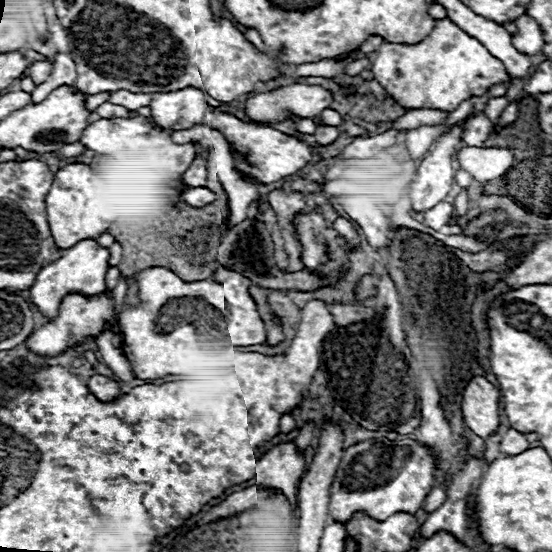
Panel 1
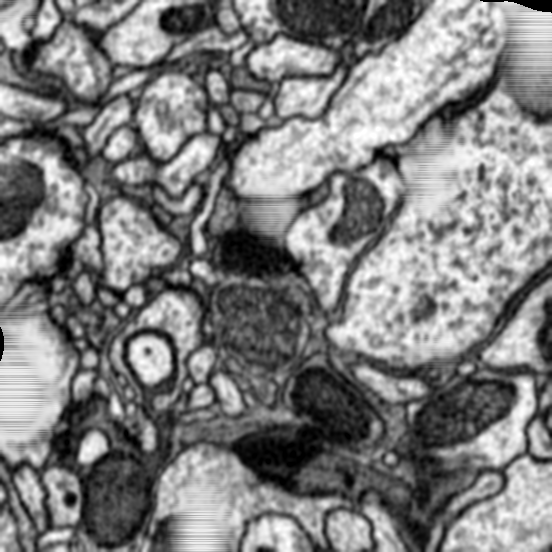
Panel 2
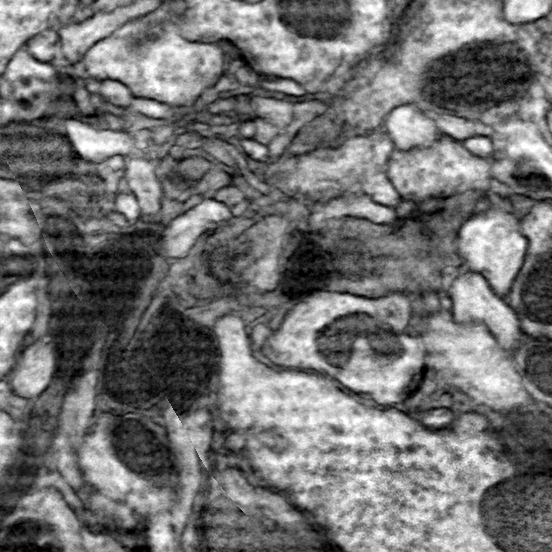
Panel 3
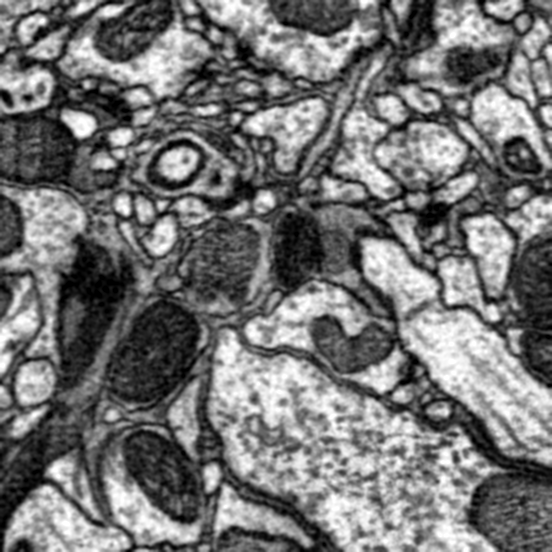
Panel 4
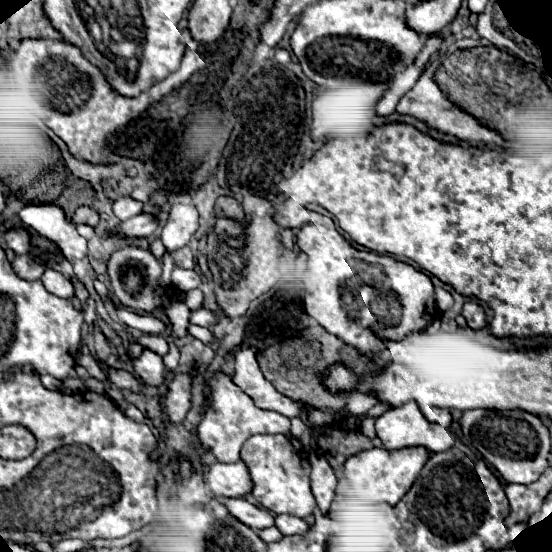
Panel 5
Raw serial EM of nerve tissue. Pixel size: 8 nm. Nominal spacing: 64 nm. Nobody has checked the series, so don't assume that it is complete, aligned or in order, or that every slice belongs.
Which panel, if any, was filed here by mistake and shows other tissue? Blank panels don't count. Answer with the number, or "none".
none

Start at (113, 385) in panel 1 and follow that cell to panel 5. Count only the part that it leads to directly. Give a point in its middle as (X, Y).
(474, 313)

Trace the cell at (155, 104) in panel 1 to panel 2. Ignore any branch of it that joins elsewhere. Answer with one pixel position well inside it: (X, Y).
(122, 142)

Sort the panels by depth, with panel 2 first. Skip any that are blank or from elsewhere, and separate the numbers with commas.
2, 4, 5, 3, 1

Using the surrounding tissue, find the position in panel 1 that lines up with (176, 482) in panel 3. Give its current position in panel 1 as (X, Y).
(325, 495)

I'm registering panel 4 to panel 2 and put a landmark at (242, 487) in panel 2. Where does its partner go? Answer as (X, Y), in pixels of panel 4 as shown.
(61, 273)

